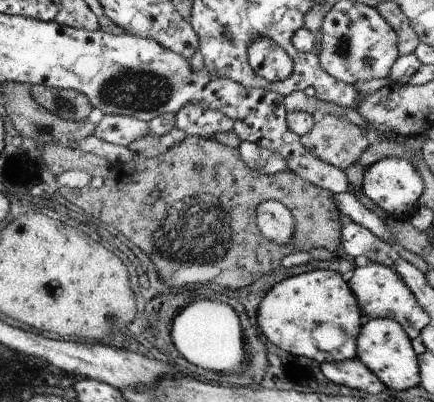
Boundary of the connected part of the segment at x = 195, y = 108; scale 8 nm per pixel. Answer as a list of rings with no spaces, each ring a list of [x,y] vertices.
[[[187,103],[187,107],[175,114],[175,127],[183,130],[187,136],[214,140],[220,133],[233,130],[233,119],[219,113],[215,109],[203,109],[195,103]]]

